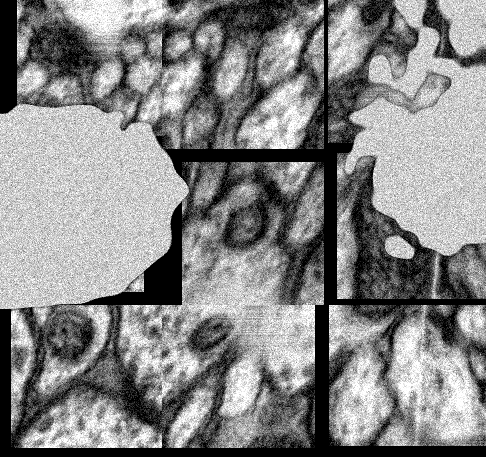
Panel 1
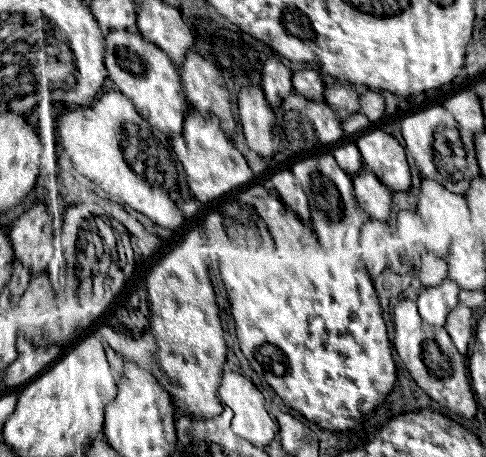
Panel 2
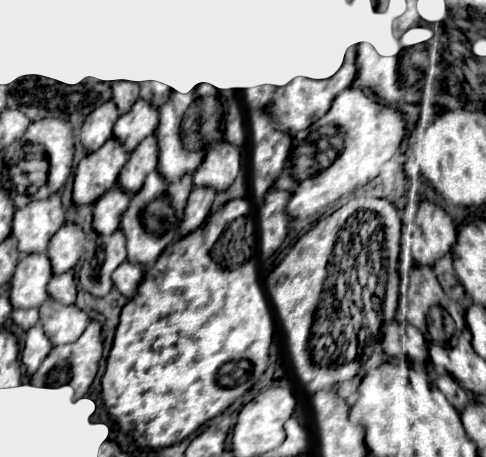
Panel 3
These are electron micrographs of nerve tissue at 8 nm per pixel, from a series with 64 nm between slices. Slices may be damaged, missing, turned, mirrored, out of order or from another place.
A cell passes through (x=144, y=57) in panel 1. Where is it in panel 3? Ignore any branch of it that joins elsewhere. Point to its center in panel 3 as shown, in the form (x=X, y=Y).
(x=141, y=121)

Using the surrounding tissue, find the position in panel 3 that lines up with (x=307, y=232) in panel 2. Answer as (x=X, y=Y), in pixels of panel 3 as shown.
(x=184, y=234)

